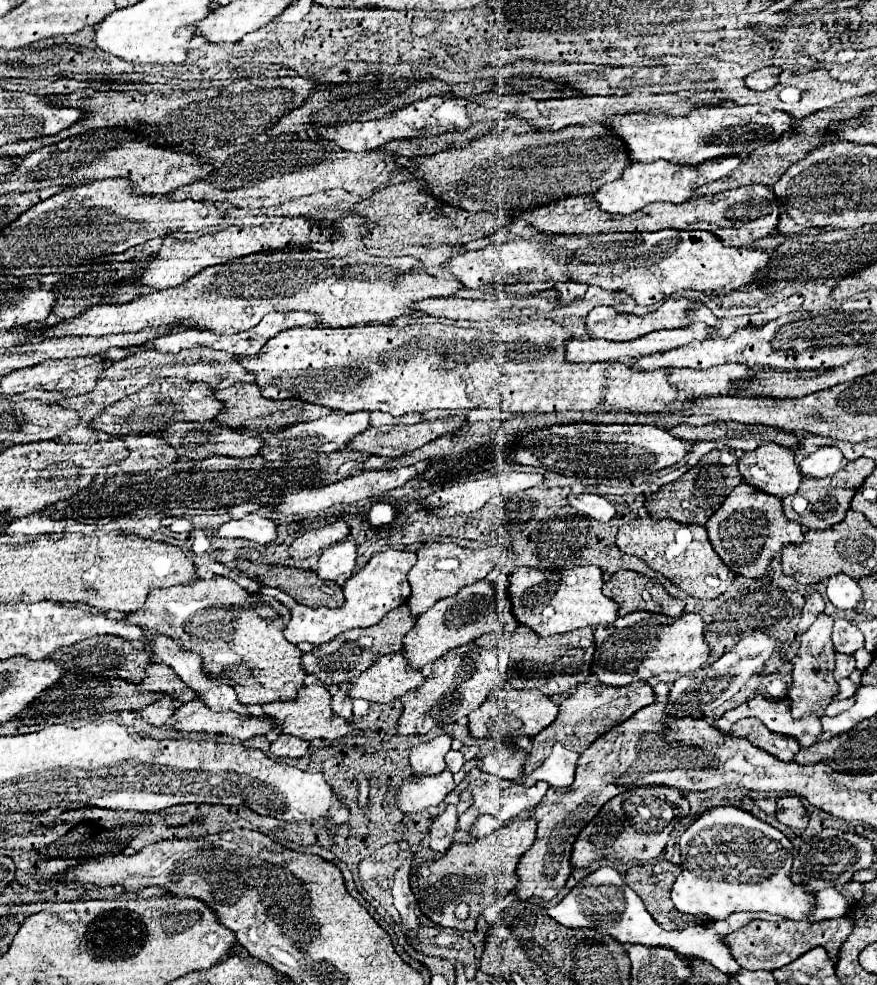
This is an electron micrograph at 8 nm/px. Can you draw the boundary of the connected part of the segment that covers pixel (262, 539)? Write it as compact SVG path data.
M250 513L244 519L224 523L216 531L216 535L218 537L228 537L228 539L230 537L242 537L242 539L250 539L250 541L266 545L266 543L270 543L270 541L276 539L278 525L276 525L276 521L260 517L258 513Z

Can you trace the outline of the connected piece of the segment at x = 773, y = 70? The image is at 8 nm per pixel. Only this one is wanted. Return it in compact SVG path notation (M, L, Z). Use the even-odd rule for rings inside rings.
M778 65L762 67L762 69L758 69L746 77L746 87L754 89L754 91L766 91L766 89L778 85L778 79L780 79L780 67Z

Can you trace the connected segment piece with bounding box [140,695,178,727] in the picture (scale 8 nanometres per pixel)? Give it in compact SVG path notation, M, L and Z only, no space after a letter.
M164 695L160 701L144 707L140 713L142 713L144 721L160 727L160 725L166 725L166 721L174 717L176 707L178 707L178 701L172 699L172 695Z

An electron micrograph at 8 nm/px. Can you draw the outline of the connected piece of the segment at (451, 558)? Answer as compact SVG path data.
M432 543L428 547L418 549L418 561L408 573L408 583L412 587L412 595L408 599L408 605L412 609L412 615L418 617L424 611L428 611L436 601L456 595L464 585L472 585L480 579L486 579L486 575L494 569L498 561L498 549L486 547L486 549L464 549L456 543Z

